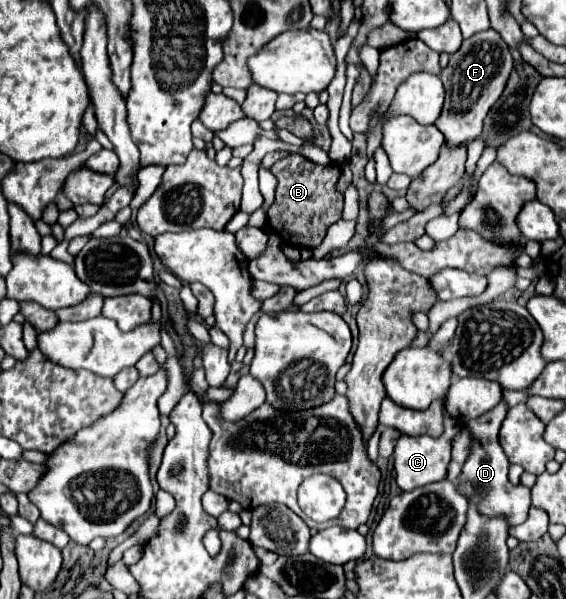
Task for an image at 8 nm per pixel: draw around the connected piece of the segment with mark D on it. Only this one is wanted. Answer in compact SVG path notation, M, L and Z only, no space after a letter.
M500 401L494 409L486 411L484 415L480 415L478 419L472 419L470 423L466 423L466 429L472 435L472 447L470 447L470 455L462 467L462 473L458 477L458 493L462 493L466 499L472 499L476 495L480 495L480 503L478 503L478 513L492 519L492 517L502 517L506 519L508 527L520 525L528 519L528 509L530 509L530 489L524 485L512 485L508 481L508 459L498 443L498 431L502 425L502 419L506 417L508 407L506 401Z

